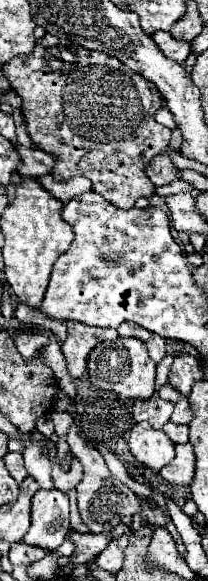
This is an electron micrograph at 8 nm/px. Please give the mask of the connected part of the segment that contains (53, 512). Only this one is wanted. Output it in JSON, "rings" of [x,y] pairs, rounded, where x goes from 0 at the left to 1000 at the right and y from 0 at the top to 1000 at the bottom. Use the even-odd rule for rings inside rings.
{"rings":[[[188,842],[149,859],[149,910],[130,914],[111,931],[255,948],[313,931],[322,910],[332,855],[284,842]]]}

